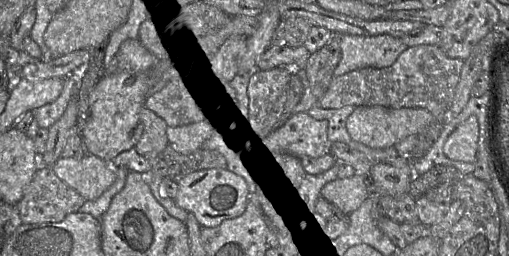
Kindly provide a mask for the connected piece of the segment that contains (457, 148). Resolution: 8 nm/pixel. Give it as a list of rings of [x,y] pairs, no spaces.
[[[471,119],[447,139],[443,148],[445,156],[453,161],[475,164],[479,137],[479,122]]]

